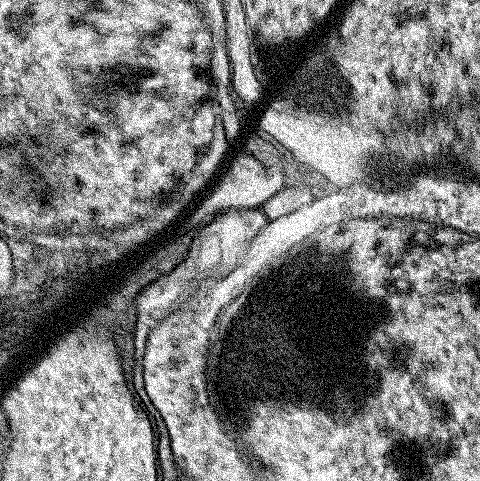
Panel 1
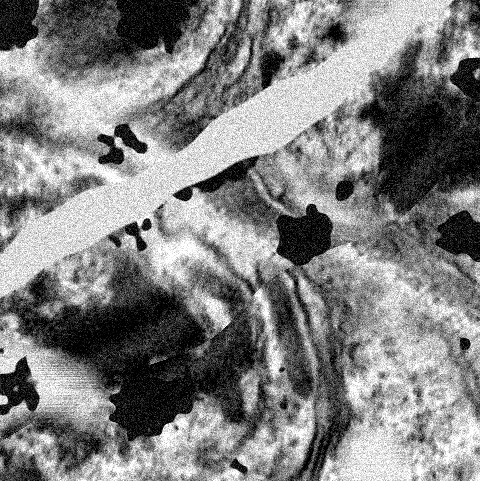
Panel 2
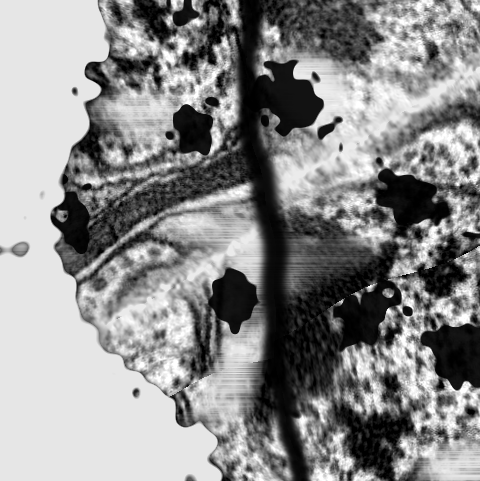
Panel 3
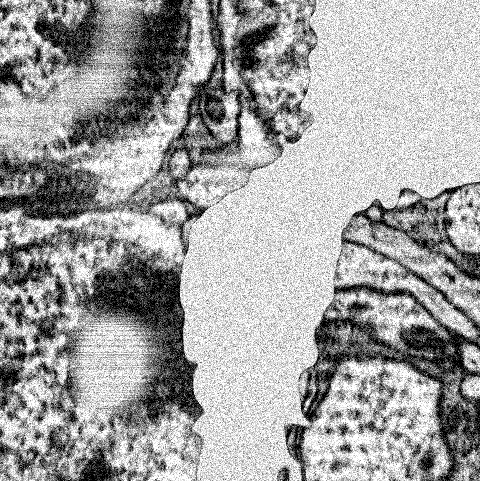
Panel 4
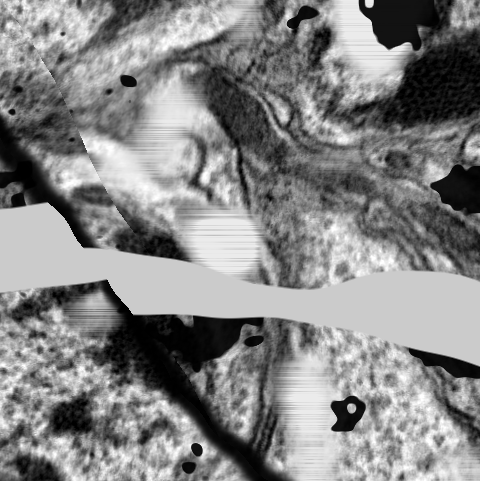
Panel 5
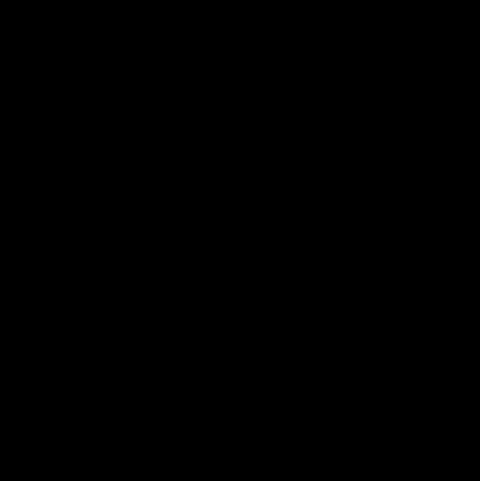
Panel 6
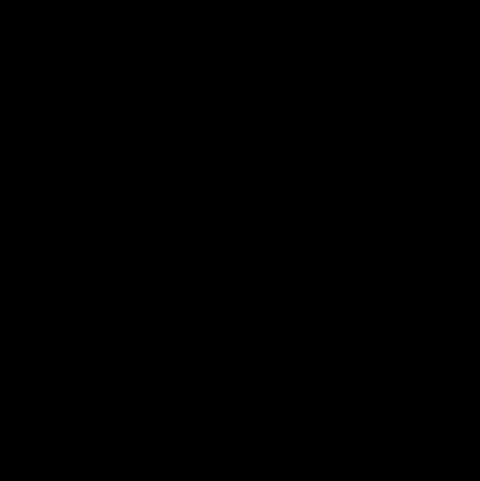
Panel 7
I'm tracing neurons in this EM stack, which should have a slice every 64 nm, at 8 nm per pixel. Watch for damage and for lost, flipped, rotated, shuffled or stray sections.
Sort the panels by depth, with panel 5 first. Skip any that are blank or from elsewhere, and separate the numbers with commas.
5, 2, 3, 1, 4

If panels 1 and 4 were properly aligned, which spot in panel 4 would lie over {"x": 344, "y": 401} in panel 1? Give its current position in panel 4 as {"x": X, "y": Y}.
{"x": 139, "y": 412}

